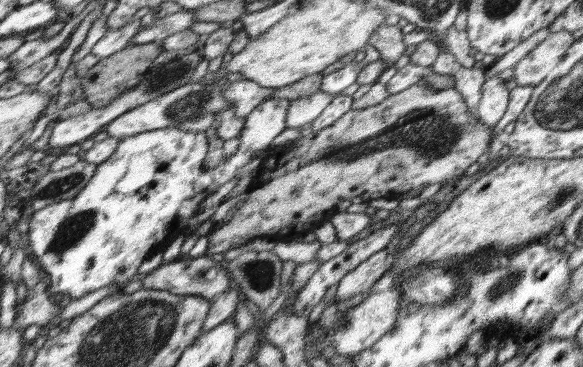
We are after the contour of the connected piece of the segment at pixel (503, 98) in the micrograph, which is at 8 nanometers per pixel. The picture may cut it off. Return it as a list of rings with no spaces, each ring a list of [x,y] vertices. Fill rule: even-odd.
[[[499,74],[488,75],[481,89],[482,97],[476,107],[480,124],[494,127],[506,113],[506,106],[510,100],[510,91],[506,86],[506,80],[500,79]]]

